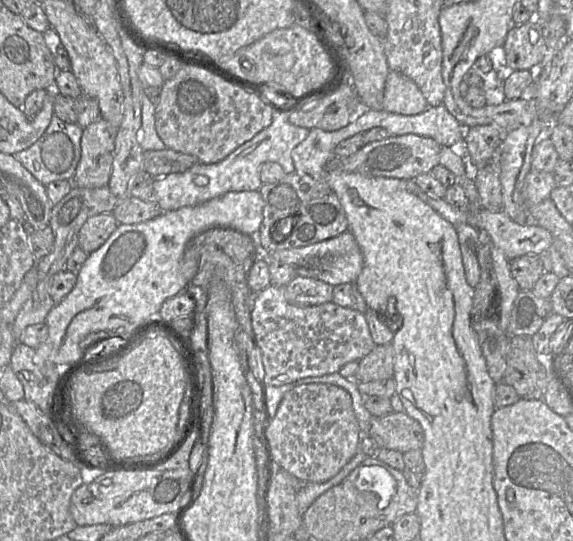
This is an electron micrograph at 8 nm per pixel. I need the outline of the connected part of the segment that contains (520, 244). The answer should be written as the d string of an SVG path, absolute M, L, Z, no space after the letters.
M503 211L484 213L482 220L483 230L486 231L490 243L500 249L510 261L528 254L540 255L552 248L553 238L551 233L536 223L517 224Z

